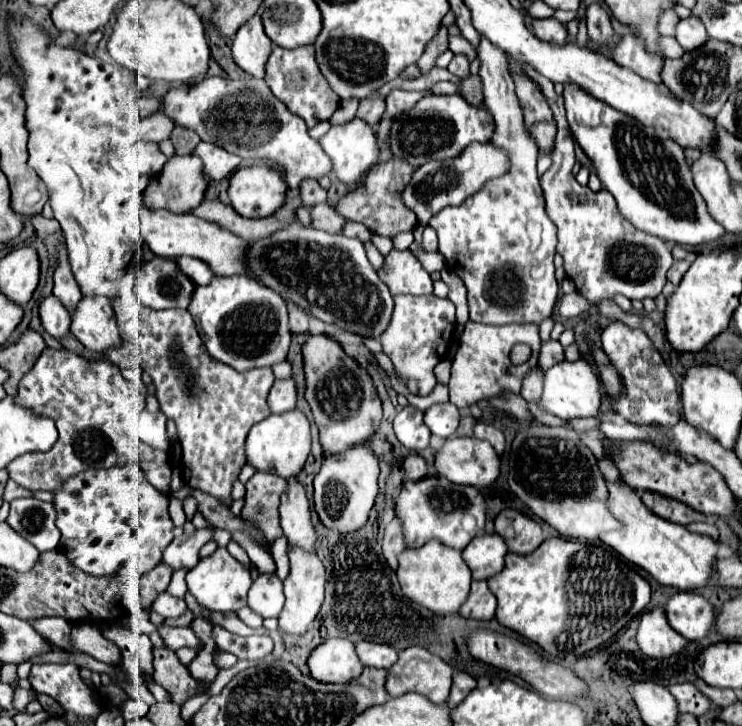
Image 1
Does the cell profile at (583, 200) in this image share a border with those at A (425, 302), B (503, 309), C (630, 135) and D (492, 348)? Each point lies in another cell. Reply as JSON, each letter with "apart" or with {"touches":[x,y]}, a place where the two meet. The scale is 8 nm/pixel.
{"A":"apart","B":{"touches":[548,215]},"C":{"touches":[630,221]},"D":"apart"}

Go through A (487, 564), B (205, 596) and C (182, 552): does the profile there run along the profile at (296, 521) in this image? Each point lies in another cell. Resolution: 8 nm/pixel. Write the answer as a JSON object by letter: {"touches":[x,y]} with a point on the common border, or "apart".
{"A":"apart","B":"apart","C":"apart"}

